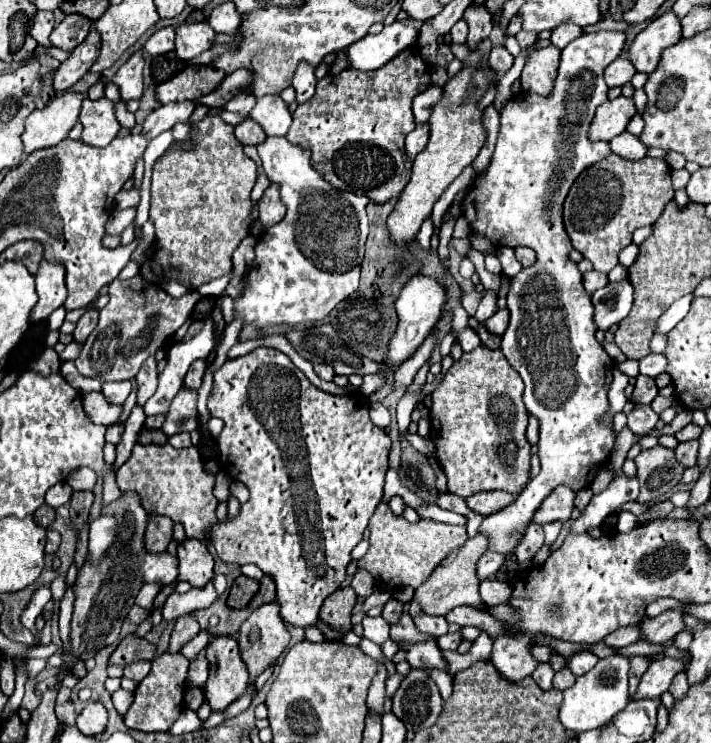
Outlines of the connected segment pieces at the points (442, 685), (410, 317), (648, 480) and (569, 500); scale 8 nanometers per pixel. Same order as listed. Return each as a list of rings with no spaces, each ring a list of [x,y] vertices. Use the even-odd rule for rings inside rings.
[[[422,669],[422,671],[426,671],[430,675],[430,679],[438,685],[442,699],[446,701],[452,693],[452,675],[448,675],[446,671],[438,671],[438,669]]]
[[[418,273],[408,279],[408,283],[402,287],[402,291],[396,299],[398,327],[388,341],[388,351],[386,351],[386,359],[382,361],[382,367],[396,369],[416,353],[416,349],[424,343],[424,339],[432,333],[434,325],[438,323],[438,319],[442,315],[444,301],[446,301],[446,289],[434,277]]]
[[[656,445],[652,449],[642,451],[634,459],[638,467],[638,481],[640,481],[640,495],[636,501],[640,503],[652,503],[672,491],[680,477],[684,467],[676,463],[674,451],[666,449],[662,445]]]
[[[556,487],[556,491],[552,491],[552,495],[548,495],[548,499],[540,505],[540,511],[536,511],[532,521],[538,525],[546,525],[554,521],[566,523],[572,515],[574,499],[576,499],[576,493],[572,489]]]

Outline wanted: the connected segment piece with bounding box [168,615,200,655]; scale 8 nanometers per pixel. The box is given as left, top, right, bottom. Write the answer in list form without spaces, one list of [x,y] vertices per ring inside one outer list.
[[[184,615],[184,617],[176,619],[168,653],[172,653],[172,655],[174,655],[174,653],[180,653],[180,649],[182,649],[188,641],[192,641],[198,633],[200,633],[200,627],[198,627],[198,623],[196,623],[196,619],[194,619],[192,615]]]

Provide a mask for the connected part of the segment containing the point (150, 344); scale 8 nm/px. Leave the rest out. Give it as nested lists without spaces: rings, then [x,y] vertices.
[[[132,277],[128,281],[114,279],[110,283],[110,301],[100,311],[100,321],[92,335],[86,339],[76,363],[76,369],[84,377],[108,381],[126,381],[136,377],[142,361],[156,353],[190,317],[194,305],[202,299],[198,291],[188,291],[184,297],[176,299],[162,289],[156,289],[142,277]]]

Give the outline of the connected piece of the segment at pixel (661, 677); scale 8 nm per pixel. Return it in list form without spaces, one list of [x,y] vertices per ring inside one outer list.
[[[664,657],[654,663],[650,663],[648,671],[642,675],[640,685],[636,689],[634,699],[660,699],[664,691],[668,691],[672,677],[676,671],[684,671],[684,661]]]

